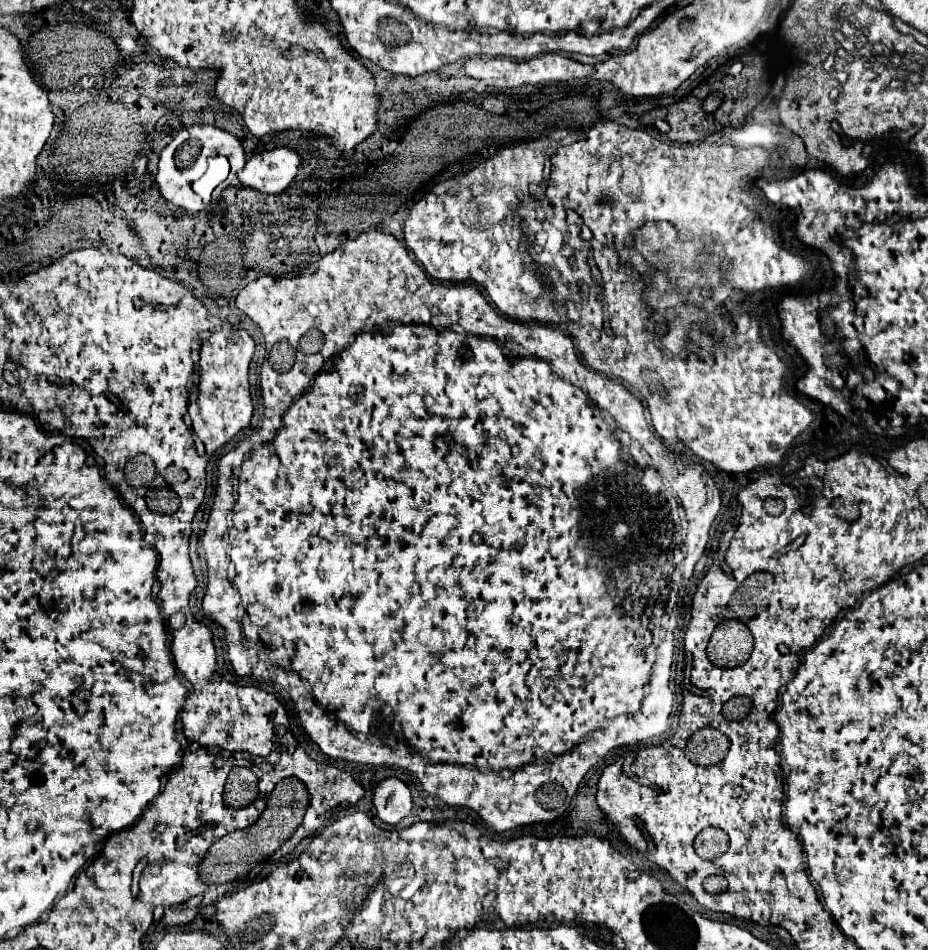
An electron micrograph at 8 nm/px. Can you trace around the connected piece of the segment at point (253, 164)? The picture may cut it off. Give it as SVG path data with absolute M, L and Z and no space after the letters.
M275 147L253 155L245 167L237 173L237 179L245 187L253 187L267 195L283 193L295 179L301 165L301 155L289 147Z

